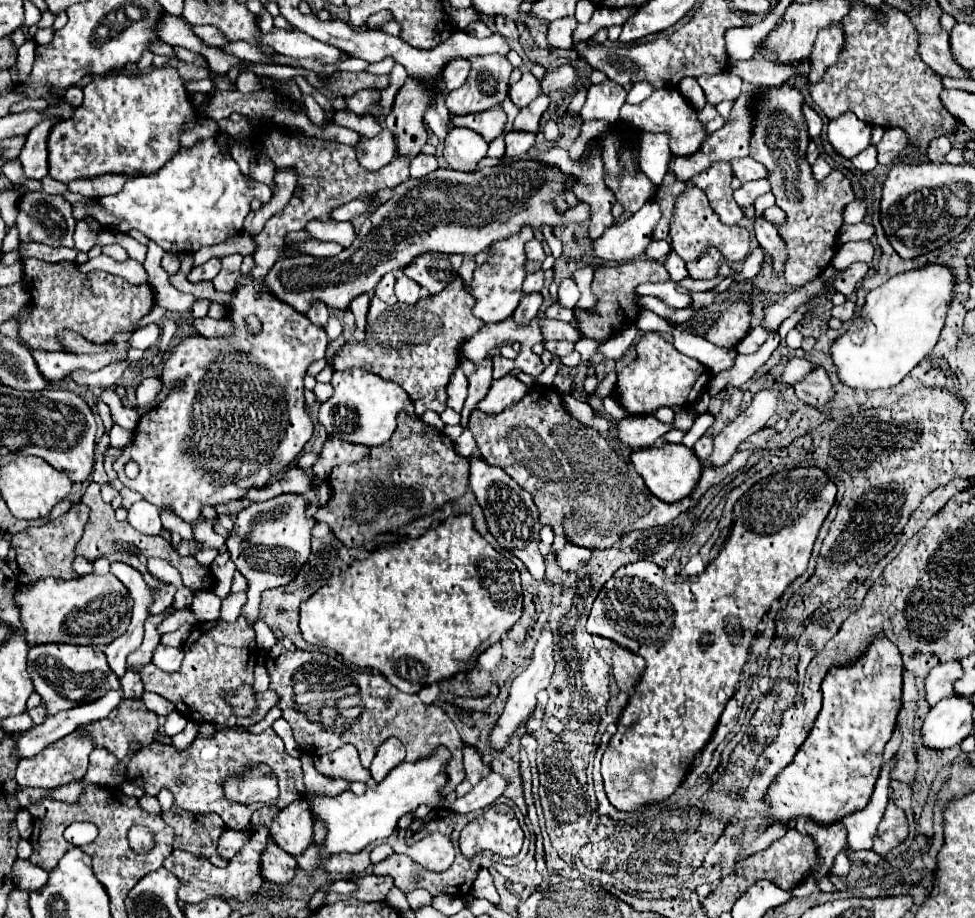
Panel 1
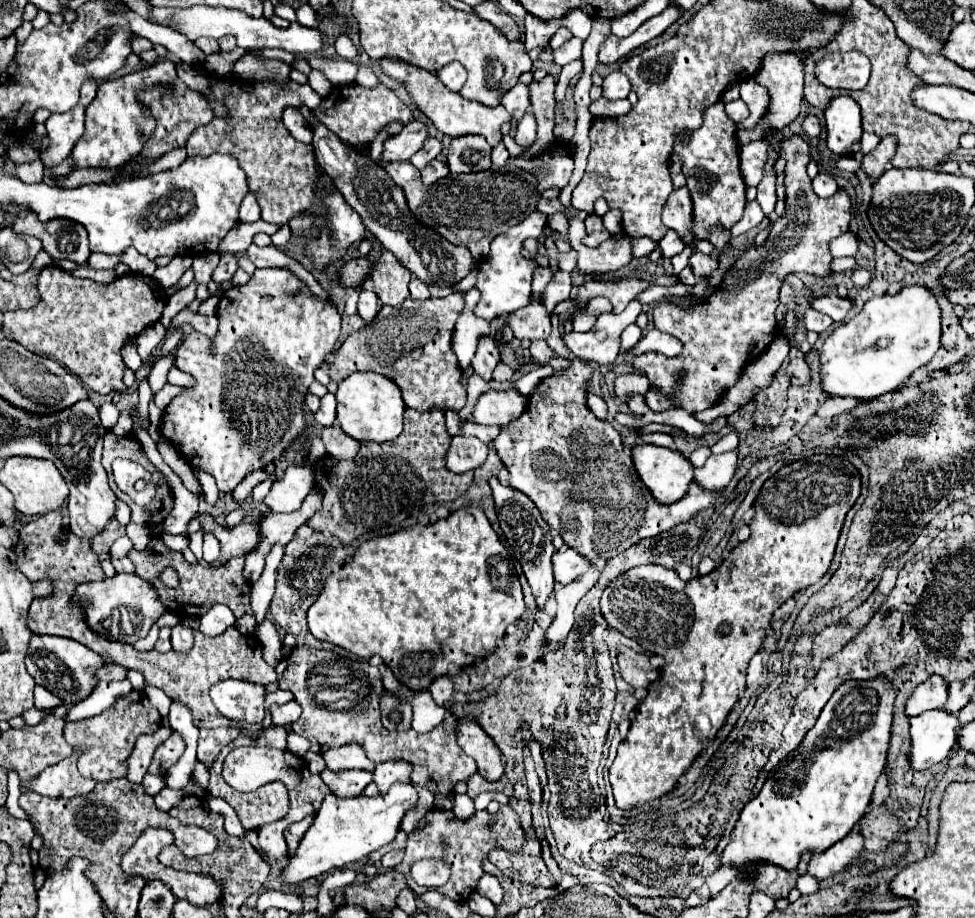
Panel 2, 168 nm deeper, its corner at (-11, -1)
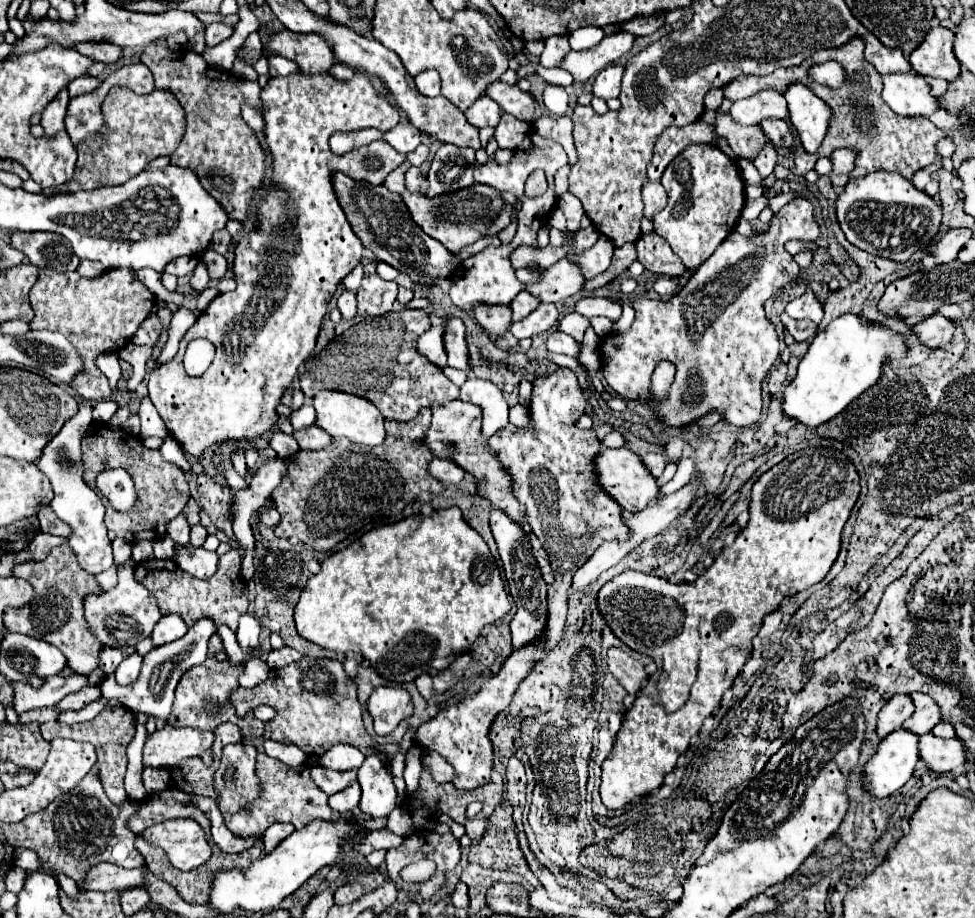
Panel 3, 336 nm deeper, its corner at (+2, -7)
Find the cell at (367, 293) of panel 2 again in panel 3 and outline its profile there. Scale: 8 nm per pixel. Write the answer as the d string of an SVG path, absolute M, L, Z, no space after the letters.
M344 291L338 297L338 309L340 309L340 313L342 313L344 319L352 319L356 315L356 293Z

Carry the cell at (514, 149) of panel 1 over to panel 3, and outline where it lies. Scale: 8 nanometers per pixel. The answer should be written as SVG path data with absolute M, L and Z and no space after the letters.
M504 113L502 121L496 127L494 137L498 141L498 147L516 149L516 145L522 143L528 133L530 133L530 125L518 121L516 117L510 117L510 113Z

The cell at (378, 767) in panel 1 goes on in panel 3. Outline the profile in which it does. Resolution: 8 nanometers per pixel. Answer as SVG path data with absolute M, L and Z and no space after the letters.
M368 755L358 769L358 783L362 787L360 809L370 817L384 817L396 807L396 787L392 771L378 755Z

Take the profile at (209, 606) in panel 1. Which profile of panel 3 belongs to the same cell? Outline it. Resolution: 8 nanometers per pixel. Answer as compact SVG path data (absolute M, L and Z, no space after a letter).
M204 617L200 621L196 621L188 633L164 647L154 647L146 657L144 657L144 665L140 671L140 677L136 683L128 685L128 687L120 687L114 677L106 677L100 685L102 695L106 699L118 699L122 705L126 705L130 711L138 711L138 713L148 713L160 721L168 721L170 717L170 709L172 709L172 701L174 701L174 689L180 681L180 677L184 675L186 669L190 669L192 665L200 665L206 659L208 653L208 641L210 637L216 633L216 625L212 619Z

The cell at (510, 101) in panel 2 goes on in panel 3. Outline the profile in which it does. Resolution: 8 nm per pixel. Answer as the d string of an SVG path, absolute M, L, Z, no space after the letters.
M484 95L474 105L470 105L470 109L466 109L464 115L466 115L466 119L470 119L472 125L482 129L486 125L490 125L490 127L498 125L498 121L502 117L502 109L500 109L500 105L494 99Z

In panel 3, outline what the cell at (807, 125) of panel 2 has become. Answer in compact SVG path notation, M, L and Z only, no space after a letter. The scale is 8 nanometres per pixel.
M766 119L760 123L764 133L768 135L768 139L776 145L776 147L784 147L784 149L792 149L794 145L794 135L792 129L788 127L788 123L784 119Z

